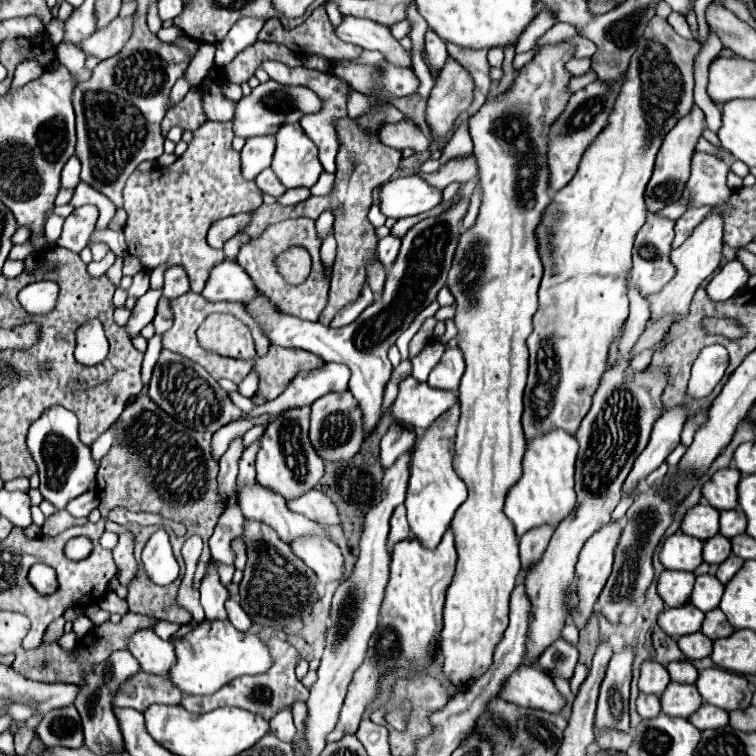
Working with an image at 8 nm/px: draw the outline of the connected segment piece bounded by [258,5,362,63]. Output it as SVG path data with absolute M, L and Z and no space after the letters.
M320 5L318 9L314 9L314 13L298 27L294 29L286 29L278 19L268 19L264 29L260 31L258 35L260 41L276 41L276 43L282 43L286 45L290 51L294 51L296 55L310 55L310 53L316 53L320 57L326 57L328 61L356 61L360 55L362 55L362 49L352 45L352 43L344 43L340 41L336 35L334 35L334 29L332 25L328 23L328 15L326 15L326 7Z

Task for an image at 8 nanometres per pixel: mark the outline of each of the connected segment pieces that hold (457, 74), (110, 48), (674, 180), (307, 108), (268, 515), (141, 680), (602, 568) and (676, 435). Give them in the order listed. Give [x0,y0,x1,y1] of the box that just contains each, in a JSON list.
[[426,57,474,141],[78,17,132,61],[644,107,704,213],[234,81,320,139],[238,481,326,543],[112,671,182,711],[570,523,622,629],[624,407,686,495]]

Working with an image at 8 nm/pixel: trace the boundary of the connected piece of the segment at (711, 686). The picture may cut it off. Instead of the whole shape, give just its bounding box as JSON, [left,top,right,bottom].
[696,667,752,711]

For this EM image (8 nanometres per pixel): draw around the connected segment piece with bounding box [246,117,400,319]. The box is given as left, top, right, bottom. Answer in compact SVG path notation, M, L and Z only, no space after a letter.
M348 117L338 119L334 123L336 131L338 131L338 139L340 139L340 147L338 147L338 155L336 155L336 185L332 195L328 197L310 197L294 207L282 207L280 203L274 205L260 205L254 213L252 213L252 221L246 225L246 233L250 237L258 237L264 227L284 221L284 219L294 219L294 217L310 217L310 219L318 219L318 215L326 209L334 211L334 237L338 243L338 251L336 251L336 261L334 261L334 269L332 269L332 285L330 285L330 293L328 293L328 303L320 315L320 319L334 319L334 315L348 303L354 301L360 295L360 289L366 281L366 263L370 259L376 259L376 233L374 227L368 221L368 209L372 205L372 191L386 183L392 173L398 169L398 161L400 161L400 151L386 147L380 139L368 139L364 135L364 131L360 127L356 127L356 123Z

